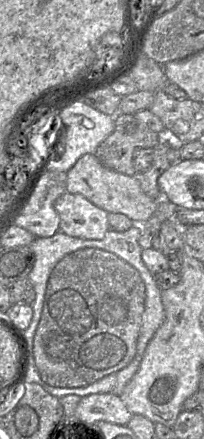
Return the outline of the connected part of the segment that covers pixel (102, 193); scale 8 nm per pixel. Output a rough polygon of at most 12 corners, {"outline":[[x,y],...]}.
{"outline":[[85,154],[67,172],[67,192],[108,213],[148,221],[159,200],[138,176]]}

